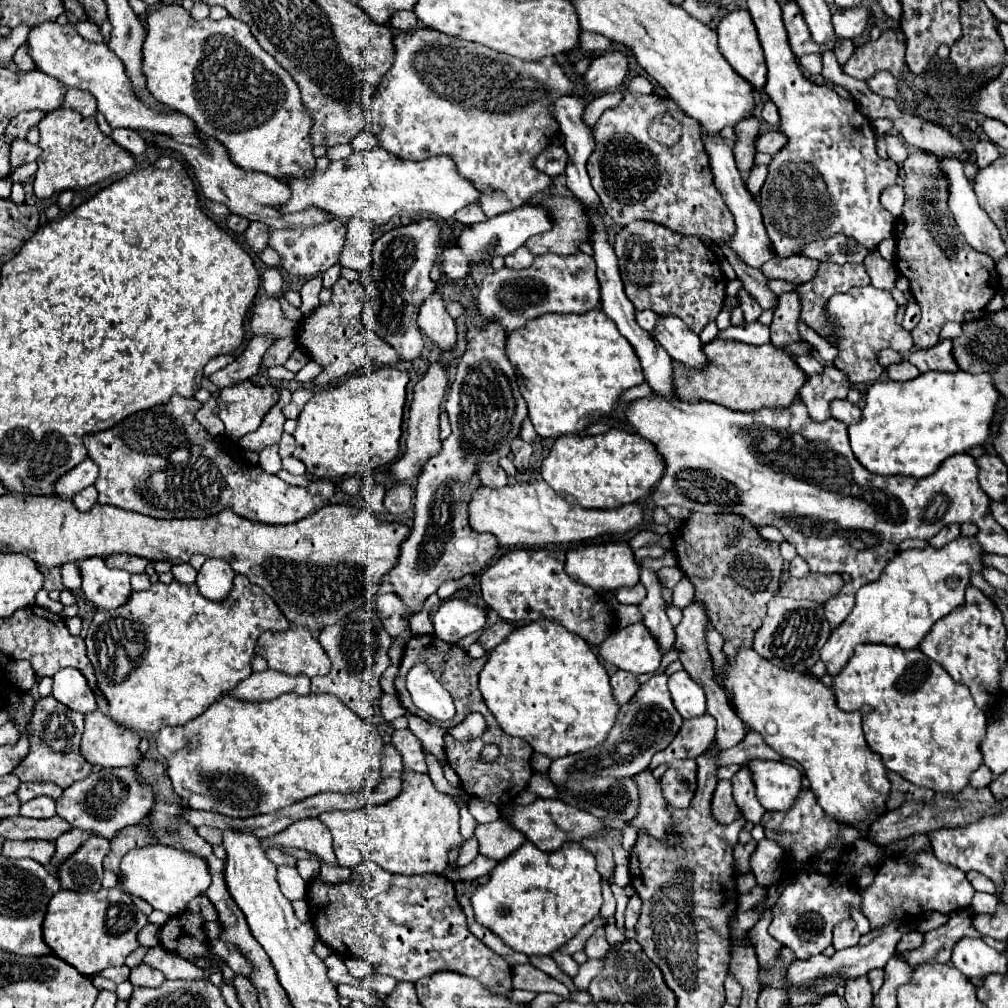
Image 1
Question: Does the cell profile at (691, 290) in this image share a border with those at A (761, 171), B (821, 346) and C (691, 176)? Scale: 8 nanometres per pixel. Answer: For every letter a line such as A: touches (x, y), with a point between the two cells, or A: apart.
A: apart
B: apart
C: touches (665, 226)

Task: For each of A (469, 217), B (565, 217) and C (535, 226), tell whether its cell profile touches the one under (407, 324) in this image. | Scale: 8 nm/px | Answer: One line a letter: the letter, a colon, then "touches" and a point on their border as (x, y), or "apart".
A: apart
B: apart
C: touches (441, 252)

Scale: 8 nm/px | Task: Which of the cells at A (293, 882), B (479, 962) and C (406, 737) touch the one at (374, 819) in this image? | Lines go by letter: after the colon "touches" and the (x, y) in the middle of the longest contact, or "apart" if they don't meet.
A: apart
B: touches (405, 874)
C: touches (415, 771)

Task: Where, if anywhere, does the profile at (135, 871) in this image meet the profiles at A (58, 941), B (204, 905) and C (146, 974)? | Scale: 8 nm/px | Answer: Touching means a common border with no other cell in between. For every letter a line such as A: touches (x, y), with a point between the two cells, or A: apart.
A: touches (125, 891)
B: touches (191, 900)
C: apart

